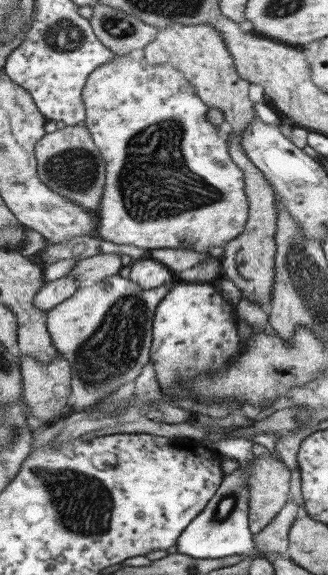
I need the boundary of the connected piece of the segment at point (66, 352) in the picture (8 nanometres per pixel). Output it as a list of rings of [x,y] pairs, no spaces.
[[[114,274],[92,286],[78,287],[63,302],[45,311],[45,327],[53,347],[69,364],[70,395],[74,398],[74,402],[66,415],[92,408],[127,382],[135,380],[141,368],[150,360],[149,346],[153,314],[156,305],[164,298],[170,287],[171,283],[164,283],[156,288],[141,289],[130,279]]]

